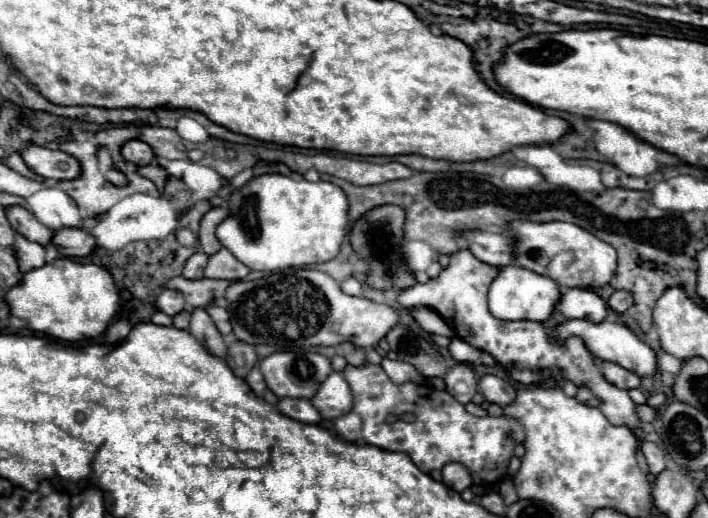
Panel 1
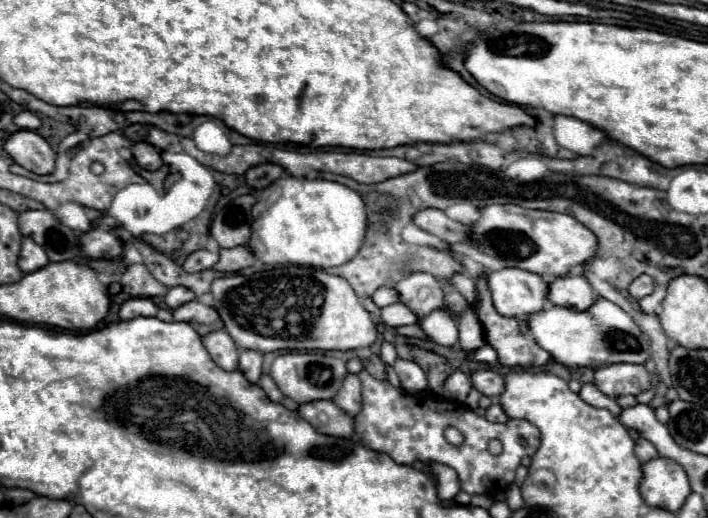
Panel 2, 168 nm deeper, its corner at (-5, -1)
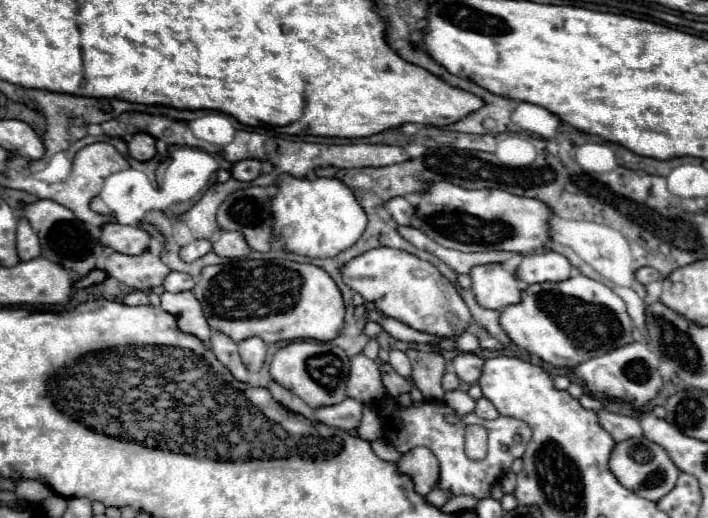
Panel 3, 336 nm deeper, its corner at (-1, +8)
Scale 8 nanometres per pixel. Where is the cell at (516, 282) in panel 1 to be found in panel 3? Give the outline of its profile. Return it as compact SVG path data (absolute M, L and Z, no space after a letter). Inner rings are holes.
M501 263L477 265L471 269L469 275L479 305L487 309L505 309L507 305L521 301L521 281Z

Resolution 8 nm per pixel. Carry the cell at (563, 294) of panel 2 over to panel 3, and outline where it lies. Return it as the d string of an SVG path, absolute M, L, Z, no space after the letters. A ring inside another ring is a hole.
M545 251L545 253L533 253L533 255L523 255L523 261L517 267L517 277L527 283L559 283L569 279L573 273L573 265L555 251Z

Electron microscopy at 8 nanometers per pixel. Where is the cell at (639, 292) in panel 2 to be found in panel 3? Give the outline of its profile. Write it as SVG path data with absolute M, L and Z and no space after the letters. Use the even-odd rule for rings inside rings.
M641 267L641 269L635 273L635 279L637 279L639 283L643 283L643 285L649 285L649 283L653 283L653 281L659 281L661 275L659 275L653 267Z

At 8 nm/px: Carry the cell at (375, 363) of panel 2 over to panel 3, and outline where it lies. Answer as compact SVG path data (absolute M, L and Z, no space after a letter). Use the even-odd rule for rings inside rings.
M379 363L379 371L381 371L383 385L389 389L389 393L391 393L393 397L397 397L399 393L411 389L411 383L409 383L407 379L399 377L399 375L395 373L395 369L393 369L389 363Z

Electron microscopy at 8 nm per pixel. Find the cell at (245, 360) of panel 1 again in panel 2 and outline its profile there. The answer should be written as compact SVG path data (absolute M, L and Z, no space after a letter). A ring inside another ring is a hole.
M241 350L239 356L239 370L245 374L249 382L257 382L261 378L261 364L263 364L263 354L255 350Z

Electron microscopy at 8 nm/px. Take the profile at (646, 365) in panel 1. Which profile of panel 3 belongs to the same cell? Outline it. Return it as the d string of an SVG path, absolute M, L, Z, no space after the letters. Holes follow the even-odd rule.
M575 273L561 283L535 283L523 291L523 299L517 305L509 305L501 311L501 327L507 331L509 339L527 349L529 353L539 355L545 363L557 367L575 367L585 359L605 355L613 347L623 347L633 341L633 321L627 313L623 299L613 293L607 285L593 281L581 273Z

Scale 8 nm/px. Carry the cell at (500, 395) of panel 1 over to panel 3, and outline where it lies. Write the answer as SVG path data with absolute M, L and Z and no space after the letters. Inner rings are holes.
M459 353L459 355L453 359L453 369L455 369L455 373L459 375L461 381L473 385L473 383L477 383L479 377L481 377L483 363L485 363L485 359L481 359L481 357L475 355L475 353Z

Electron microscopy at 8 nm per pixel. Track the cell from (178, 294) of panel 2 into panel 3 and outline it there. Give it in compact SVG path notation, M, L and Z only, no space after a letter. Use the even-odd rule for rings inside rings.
M171 271L163 283L163 289L165 291L187 291L187 289L193 289L195 287L195 279L191 275L185 275L185 273L177 273L177 271Z

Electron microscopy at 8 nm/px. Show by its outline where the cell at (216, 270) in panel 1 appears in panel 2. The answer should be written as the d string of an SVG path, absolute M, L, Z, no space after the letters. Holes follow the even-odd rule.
M245 246L221 248L221 258L213 268L219 272L239 272L243 268L249 268L253 264L253 260L255 260L255 256Z

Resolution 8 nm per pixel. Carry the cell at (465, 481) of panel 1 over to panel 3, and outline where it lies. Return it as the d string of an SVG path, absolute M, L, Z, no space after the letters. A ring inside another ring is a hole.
M415 447L409 453L405 453L397 463L397 469L413 477L415 491L421 495L427 495L431 489L437 487L439 463L427 447Z

